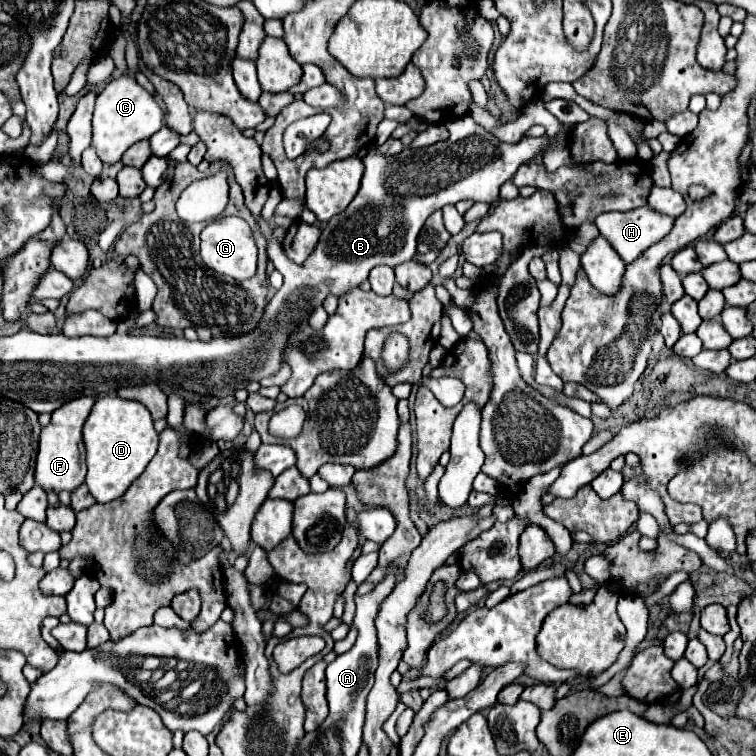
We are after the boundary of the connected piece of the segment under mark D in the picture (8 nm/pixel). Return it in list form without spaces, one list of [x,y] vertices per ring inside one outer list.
[[[117,394],[97,398],[83,426],[83,442],[87,450],[87,488],[91,496],[101,504],[119,498],[155,456],[157,440],[159,434],[153,428],[153,418],[143,404],[123,400]]]

